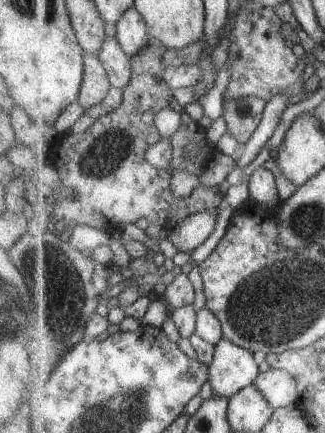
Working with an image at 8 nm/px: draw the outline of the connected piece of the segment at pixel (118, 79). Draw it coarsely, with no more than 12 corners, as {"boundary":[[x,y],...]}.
{"boundary":[[116,37],[105,38],[98,56],[113,87],[132,78],[132,59]]}

